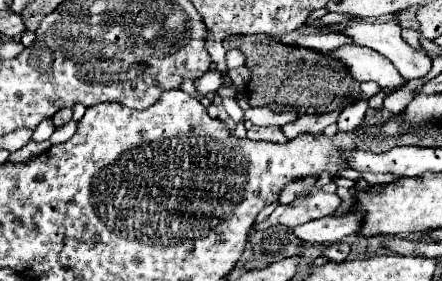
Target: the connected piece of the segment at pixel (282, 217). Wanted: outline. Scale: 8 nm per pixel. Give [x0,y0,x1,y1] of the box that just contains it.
[258,190,342,230]

